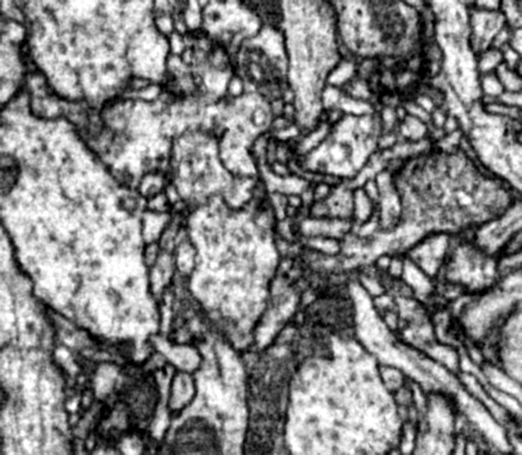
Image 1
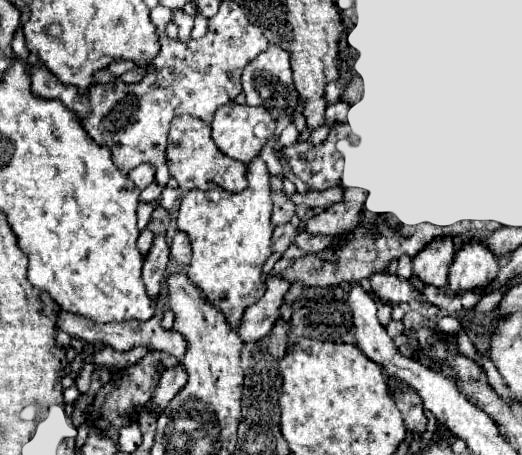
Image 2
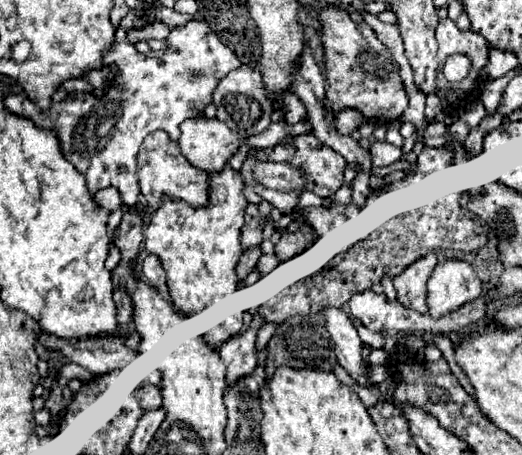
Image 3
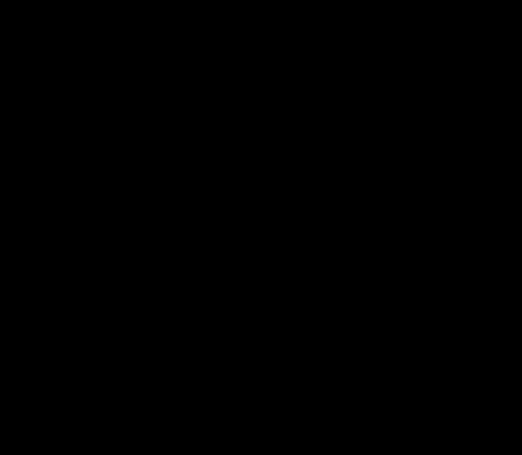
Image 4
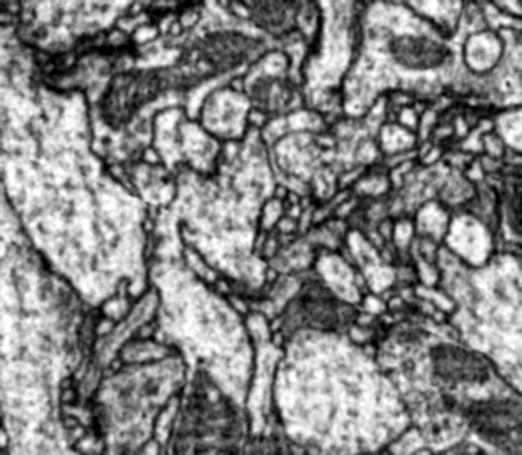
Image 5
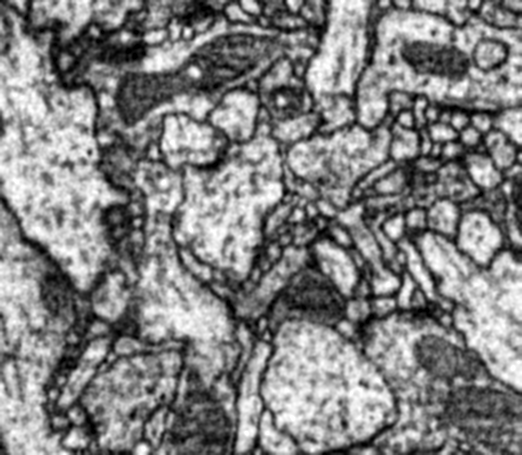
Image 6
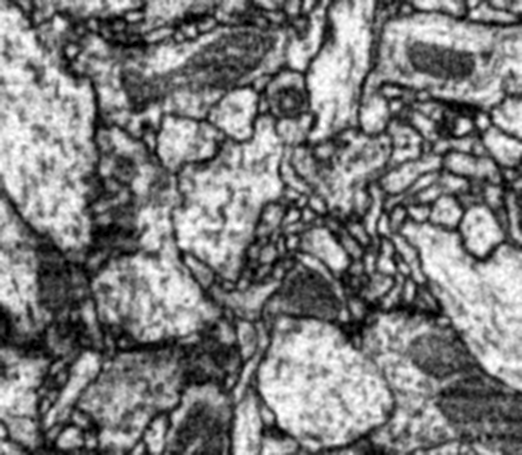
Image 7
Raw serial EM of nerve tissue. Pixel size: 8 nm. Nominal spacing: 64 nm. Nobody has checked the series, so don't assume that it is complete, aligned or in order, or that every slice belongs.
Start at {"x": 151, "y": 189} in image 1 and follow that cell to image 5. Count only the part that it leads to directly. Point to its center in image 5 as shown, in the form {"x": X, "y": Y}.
{"x": 119, "y": 174}

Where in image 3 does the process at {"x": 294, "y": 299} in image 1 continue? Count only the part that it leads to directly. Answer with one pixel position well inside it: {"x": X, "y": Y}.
{"x": 239, "y": 354}

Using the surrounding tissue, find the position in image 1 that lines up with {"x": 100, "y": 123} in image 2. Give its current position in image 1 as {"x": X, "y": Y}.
{"x": 105, "y": 136}

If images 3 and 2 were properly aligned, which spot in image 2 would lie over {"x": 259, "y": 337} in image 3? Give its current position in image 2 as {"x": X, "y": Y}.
{"x": 276, "y": 304}

